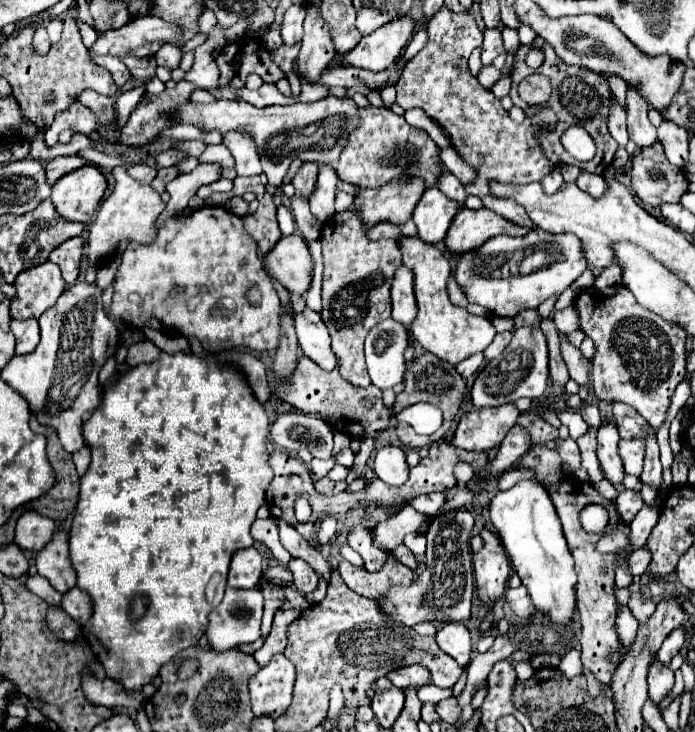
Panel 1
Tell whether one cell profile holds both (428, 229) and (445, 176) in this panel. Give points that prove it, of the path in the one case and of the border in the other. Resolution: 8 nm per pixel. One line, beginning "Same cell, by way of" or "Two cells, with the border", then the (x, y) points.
Two cells, with the border (437, 185), (437, 188), (441, 190), (441, 192), (445, 194), (445, 196), (448, 196), (449, 198), (455, 200), (455, 202), (458, 202), (461, 208)

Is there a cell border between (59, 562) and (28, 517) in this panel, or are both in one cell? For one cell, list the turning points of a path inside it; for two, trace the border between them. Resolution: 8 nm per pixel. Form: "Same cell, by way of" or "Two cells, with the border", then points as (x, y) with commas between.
Two cells, with the border (34, 555), (36, 553), (40, 553), (40, 551), (43, 551), (51, 543), (54, 533), (56, 533), (56, 531), (60, 527)

